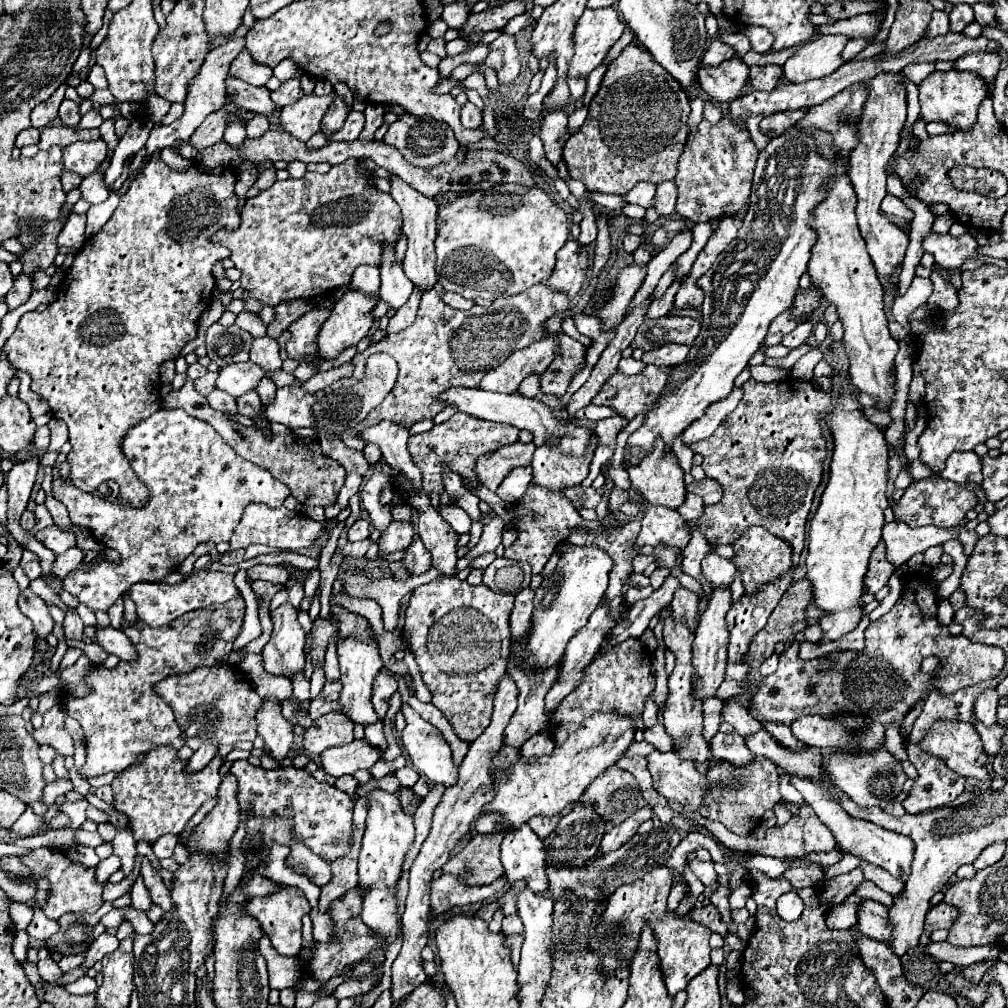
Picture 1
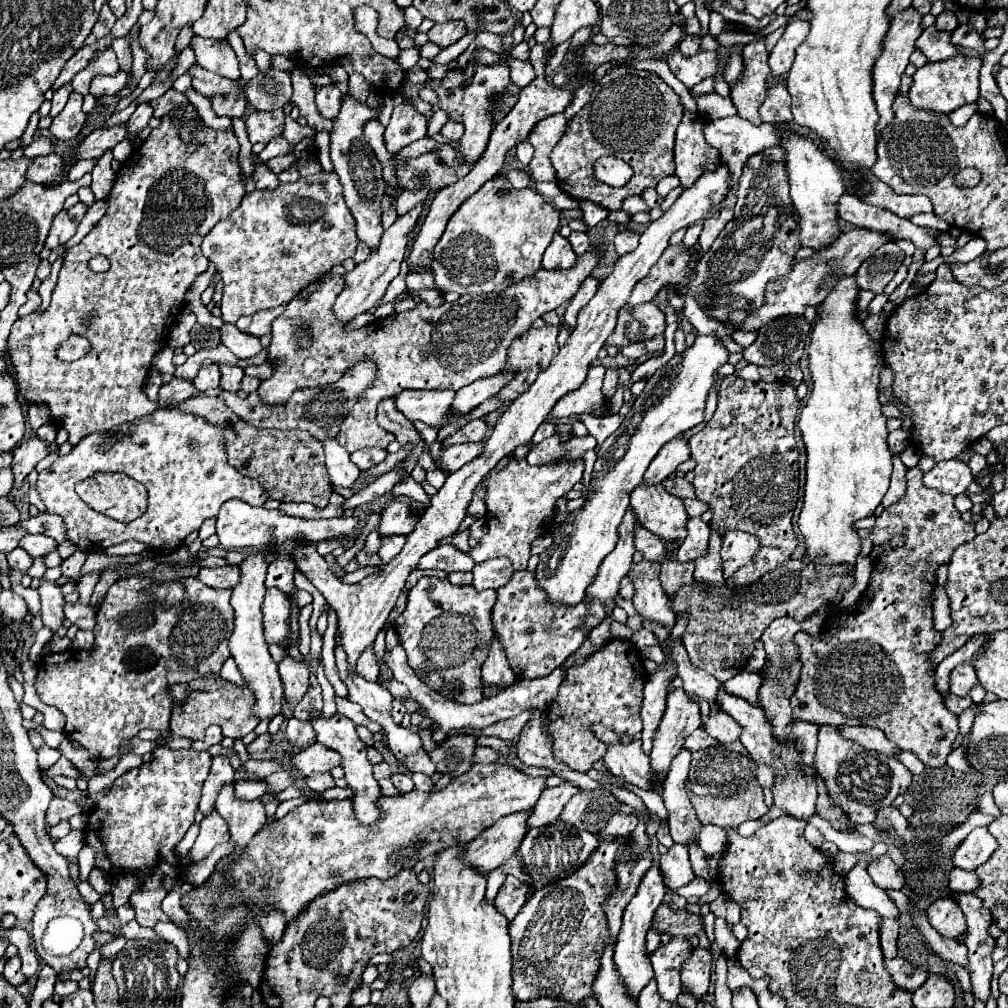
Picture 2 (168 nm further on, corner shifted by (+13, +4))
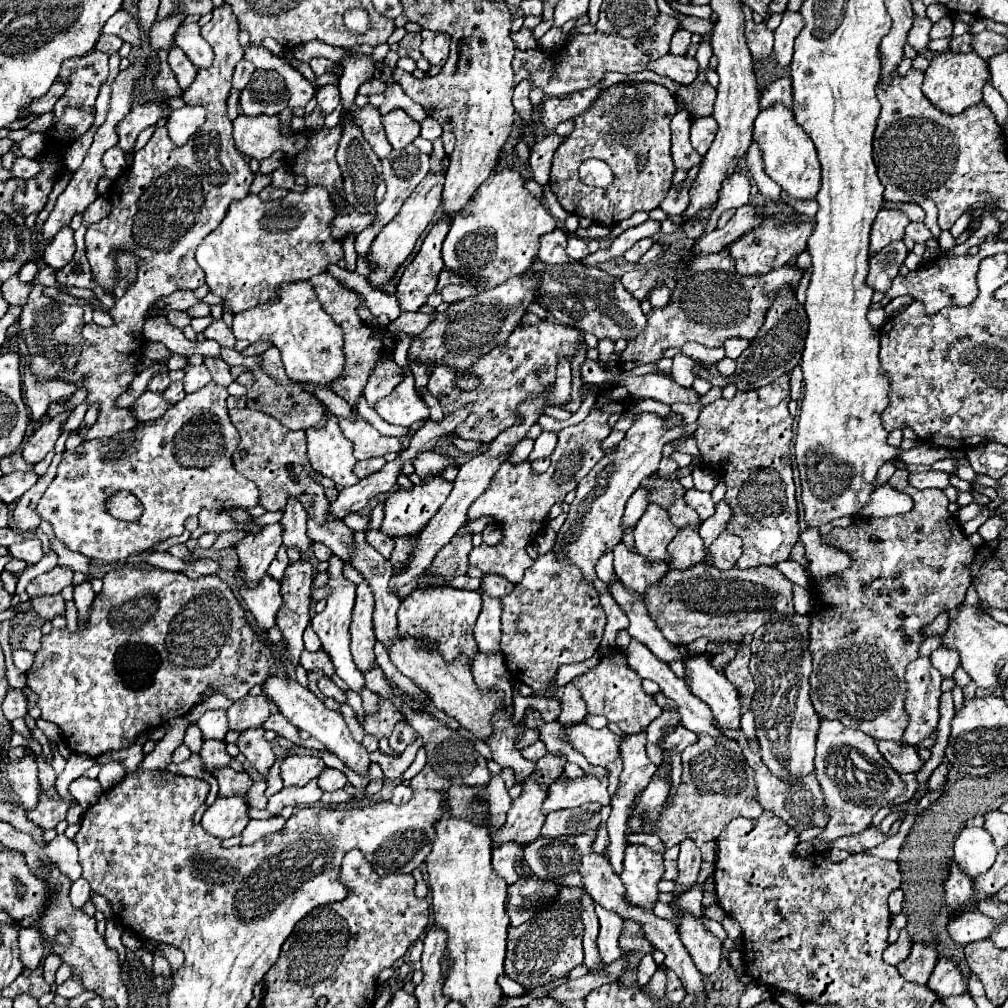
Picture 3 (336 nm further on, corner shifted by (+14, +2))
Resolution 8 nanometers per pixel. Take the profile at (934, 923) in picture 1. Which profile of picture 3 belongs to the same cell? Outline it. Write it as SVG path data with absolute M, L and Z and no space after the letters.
M960 912L948 922L948 934L952 940L960 946L966 946L976 940L984 940L994 930L996 922L992 918L986 918L982 912Z

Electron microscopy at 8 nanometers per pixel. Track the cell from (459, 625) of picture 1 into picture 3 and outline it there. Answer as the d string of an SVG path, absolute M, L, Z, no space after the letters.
M450 586L416 588L398 608L398 630L402 636L414 636L418 646L436 648L448 664L458 660L458 656L466 656L468 662L474 662L478 654L478 644L474 640L474 620L478 618L478 608L482 608L480 592L456 590Z

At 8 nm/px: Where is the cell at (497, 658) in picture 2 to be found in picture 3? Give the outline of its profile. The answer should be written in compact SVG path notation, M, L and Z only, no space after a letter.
M482 596L482 612L478 616L474 638L482 654L500 654L500 612L502 604L498 598Z

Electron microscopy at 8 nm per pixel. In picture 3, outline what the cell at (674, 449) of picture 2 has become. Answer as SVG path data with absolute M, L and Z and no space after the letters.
M638 486L636 492L630 496L630 500L626 502L626 510L624 510L624 516L622 516L622 530L630 530L636 526L636 522L640 520L640 516L646 512L646 506L648 506L648 500L646 496L650 496L648 488L642 488Z

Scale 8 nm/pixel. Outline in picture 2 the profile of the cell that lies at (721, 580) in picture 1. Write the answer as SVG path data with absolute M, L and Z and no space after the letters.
M701 516L689 518L687 520L687 538L683 540L683 544L677 550L679 560L689 562L689 560L697 560L699 556L703 556L707 552L707 534L711 534L709 524L705 524L701 520Z

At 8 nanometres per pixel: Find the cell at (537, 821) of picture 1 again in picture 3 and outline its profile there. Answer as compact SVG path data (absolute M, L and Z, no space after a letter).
M594 776L574 778L570 782L554 782L548 788L548 796L542 804L544 814L564 810L564 808L576 808L586 802L600 802L602 806L610 804L608 794L608 780L598 780Z

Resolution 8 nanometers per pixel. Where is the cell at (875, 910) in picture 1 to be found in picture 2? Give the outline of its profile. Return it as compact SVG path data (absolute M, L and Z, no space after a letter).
M881 920L881 948L885 954L885 960L891 960L897 956L897 920Z

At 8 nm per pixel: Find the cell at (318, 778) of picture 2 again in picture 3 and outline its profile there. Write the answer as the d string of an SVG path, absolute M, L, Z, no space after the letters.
M310 780L306 786L284 786L278 794L274 794L268 800L268 810L276 816L284 806L310 806L320 802L322 788L318 786L318 780Z

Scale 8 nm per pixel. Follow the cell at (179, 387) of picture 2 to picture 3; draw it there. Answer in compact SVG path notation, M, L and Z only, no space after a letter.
M144 392L136 402L134 402L134 414L138 418L138 422L146 422L146 420L154 420L158 416L162 416L166 410L170 410L172 404L166 404L166 398L162 396L162 392Z

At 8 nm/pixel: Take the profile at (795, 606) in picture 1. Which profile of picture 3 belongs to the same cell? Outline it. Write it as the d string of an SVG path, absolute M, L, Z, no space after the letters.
M696 564L688 570L668 570L660 586L646 590L644 604L648 606L656 626L672 644L686 646L702 636L718 644L718 652L708 656L714 668L724 674L724 666L730 664L738 642L742 642L746 634L752 634L762 624L770 622L774 612L782 616L796 612L792 588L794 584L774 566L758 566L750 570L716 570Z

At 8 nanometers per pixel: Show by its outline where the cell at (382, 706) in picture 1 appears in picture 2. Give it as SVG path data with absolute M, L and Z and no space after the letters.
M367 646L363 650L363 654L359 656L357 660L357 674L367 678L369 682L377 682L377 676L379 676L379 662L377 662L377 656L373 652L373 646Z

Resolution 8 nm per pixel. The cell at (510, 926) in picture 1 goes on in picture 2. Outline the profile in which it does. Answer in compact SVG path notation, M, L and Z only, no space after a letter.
M509 876L495 898L497 910L511 922L511 918L515 918L515 914L527 902L527 898L529 898L527 892L529 892L527 882L519 882L515 876Z

